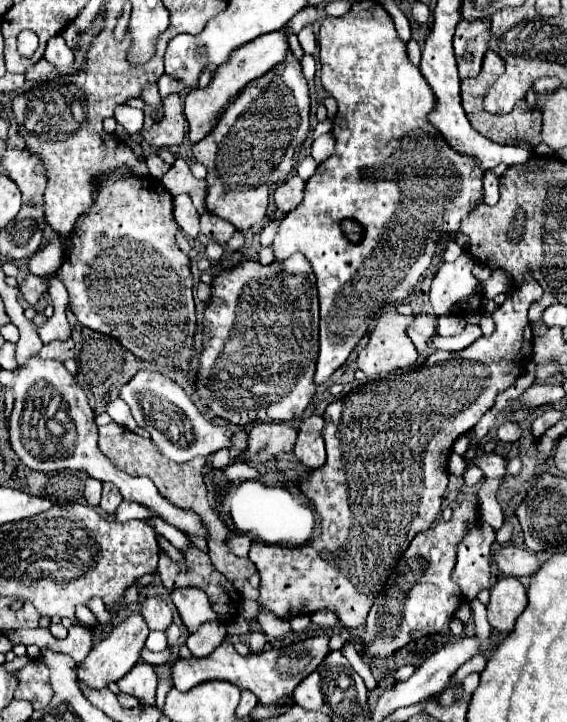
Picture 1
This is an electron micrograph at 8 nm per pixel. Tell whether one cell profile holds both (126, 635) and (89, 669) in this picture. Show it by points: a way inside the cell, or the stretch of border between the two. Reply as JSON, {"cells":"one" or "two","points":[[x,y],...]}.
{"cells":"one","points":[[106,665]]}

